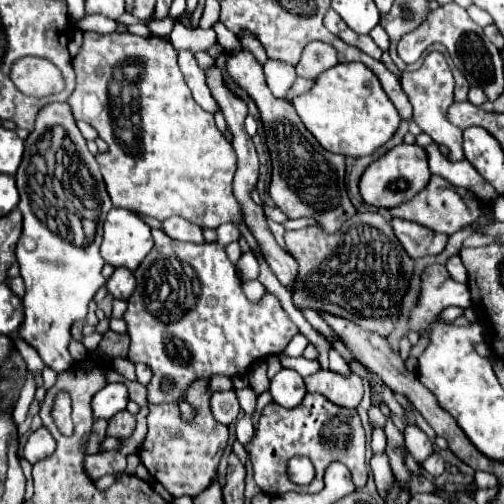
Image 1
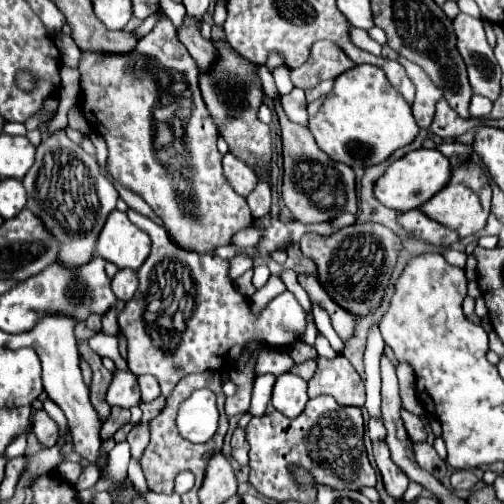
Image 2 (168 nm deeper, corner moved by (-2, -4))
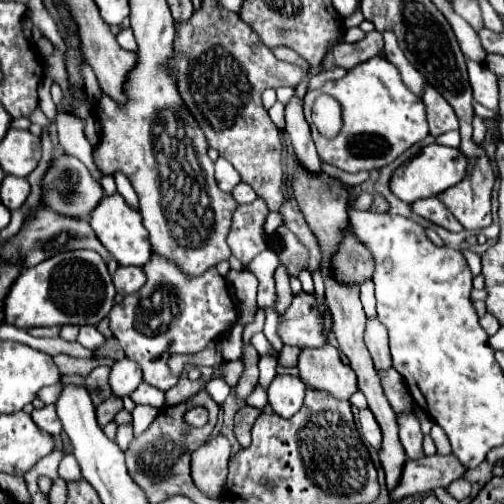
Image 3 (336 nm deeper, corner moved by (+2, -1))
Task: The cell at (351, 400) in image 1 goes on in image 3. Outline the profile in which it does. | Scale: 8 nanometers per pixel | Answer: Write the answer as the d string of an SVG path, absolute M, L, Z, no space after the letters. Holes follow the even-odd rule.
M333 345L303 349L299 355L299 377L309 389L327 391L337 399L351 399L359 391L353 369L341 361Z

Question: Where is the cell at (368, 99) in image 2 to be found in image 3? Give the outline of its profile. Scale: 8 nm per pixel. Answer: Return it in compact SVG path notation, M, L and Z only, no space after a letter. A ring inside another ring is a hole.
M373 57L349 69L343 79L327 81L321 89L309 91L305 95L307 121L311 121L311 105L323 93L331 95L341 103L343 127L333 139L321 135L317 127L311 127L313 141L321 161L335 165L347 173L381 169L383 165L391 163L397 155L401 155L405 149L409 149L413 143L421 141L429 133L423 101L403 85L397 67L393 67L393 63L389 63L387 59Z

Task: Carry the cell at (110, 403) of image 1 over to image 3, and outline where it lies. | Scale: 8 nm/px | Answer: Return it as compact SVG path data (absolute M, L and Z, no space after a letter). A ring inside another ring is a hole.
M121 359L115 361L115 365L111 367L111 375L109 375L109 385L113 395L117 397L127 397L131 395L139 383L143 381L141 377L141 369L137 367L137 363L131 363L131 359Z

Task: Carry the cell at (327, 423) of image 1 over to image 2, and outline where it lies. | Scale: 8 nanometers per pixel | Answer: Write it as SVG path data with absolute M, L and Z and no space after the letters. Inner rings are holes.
M319 396L307 402L307 408L297 418L287 418L281 412L265 414L261 418L253 418L247 424L247 438L251 444L249 450L249 482L255 486L255 490L271 500L277 502L313 502L317 498L317 490L301 490L295 484L295 478L291 476L291 466L303 466L309 470L309 474L315 478L317 484L337 488L337 490L361 490L363 486L375 486L377 476L373 466L367 460L365 444L363 444L363 416L359 408L353 406L341 406L335 402L333 396Z

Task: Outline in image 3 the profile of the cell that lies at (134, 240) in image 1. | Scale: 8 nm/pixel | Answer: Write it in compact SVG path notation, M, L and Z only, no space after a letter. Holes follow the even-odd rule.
M115 193L111 197L105 195L105 199L101 199L101 203L97 205L97 209L91 215L89 225L93 227L97 239L105 245L105 249L117 259L119 265L139 265L141 267L149 259L151 243L149 243L149 233L143 227L141 215L137 211L129 209L123 203L119 193Z

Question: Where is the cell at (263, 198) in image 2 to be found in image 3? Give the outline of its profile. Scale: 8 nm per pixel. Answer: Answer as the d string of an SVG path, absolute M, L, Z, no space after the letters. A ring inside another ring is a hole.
M239 183L233 191L233 197L237 203L251 203L253 199L257 199L257 193L247 183Z

